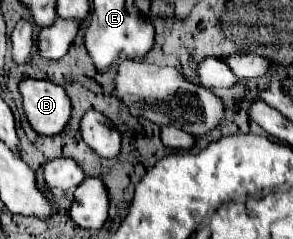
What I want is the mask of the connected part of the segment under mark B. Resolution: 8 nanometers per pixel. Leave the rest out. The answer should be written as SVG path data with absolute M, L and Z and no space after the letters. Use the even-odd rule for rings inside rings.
M24 79L24 81L20 81L20 93L24 97L26 117L28 117L30 125L34 127L34 131L38 131L40 135L60 133L66 127L66 123L70 121L72 101L62 85L56 85L46 79Z

